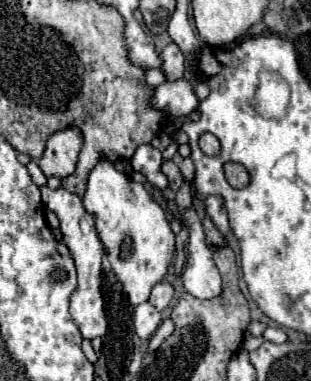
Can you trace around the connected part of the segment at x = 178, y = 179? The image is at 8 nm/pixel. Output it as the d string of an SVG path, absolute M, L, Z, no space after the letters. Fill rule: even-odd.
M164 161L164 163L162 163L162 173L168 177L170 189L176 193L176 191L182 187L182 183L184 183L184 177L182 177L178 165L176 165L174 161Z

